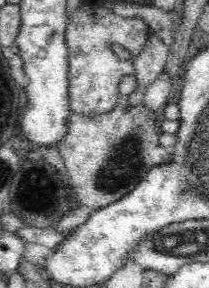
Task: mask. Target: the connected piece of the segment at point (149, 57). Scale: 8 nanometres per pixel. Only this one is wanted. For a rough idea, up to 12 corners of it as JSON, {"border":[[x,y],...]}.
{"border":[[151,31],[137,56],[127,107],[143,105],[164,72],[170,48]]}

